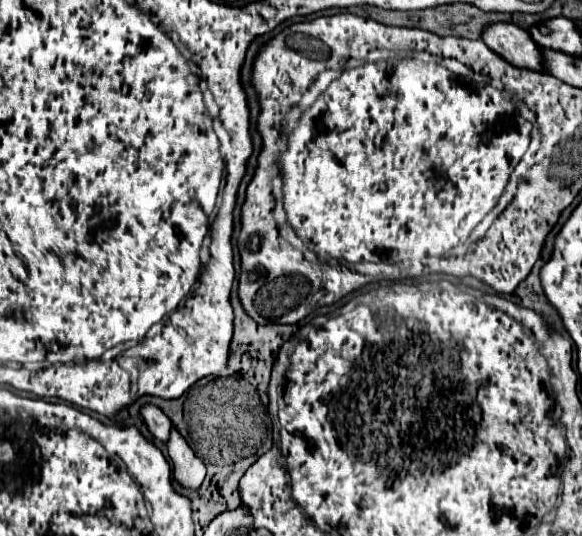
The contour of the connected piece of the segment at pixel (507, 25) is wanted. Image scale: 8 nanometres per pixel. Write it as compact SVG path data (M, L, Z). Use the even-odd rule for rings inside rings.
M496 22L488 24L482 32L482 40L496 54L518 68L542 70L542 56L536 42L532 42L530 34L512 22Z

